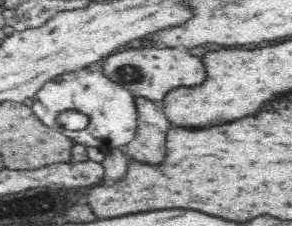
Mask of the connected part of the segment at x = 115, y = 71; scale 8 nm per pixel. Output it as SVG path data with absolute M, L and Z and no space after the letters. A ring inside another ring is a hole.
M150 48L146 50L146 54L142 56L132 56L132 54L116 54L110 56L104 64L104 72L110 80L114 80L120 86L126 87L126 90L131 90L135 96L146 96L146 99L152 102L162 102L166 94L174 88L180 86L200 86L206 82L206 66L204 60L200 56L192 56L188 52L182 50L168 50L168 48ZM142 64L142 68L146 66L146 72L138 72L138 66Z

